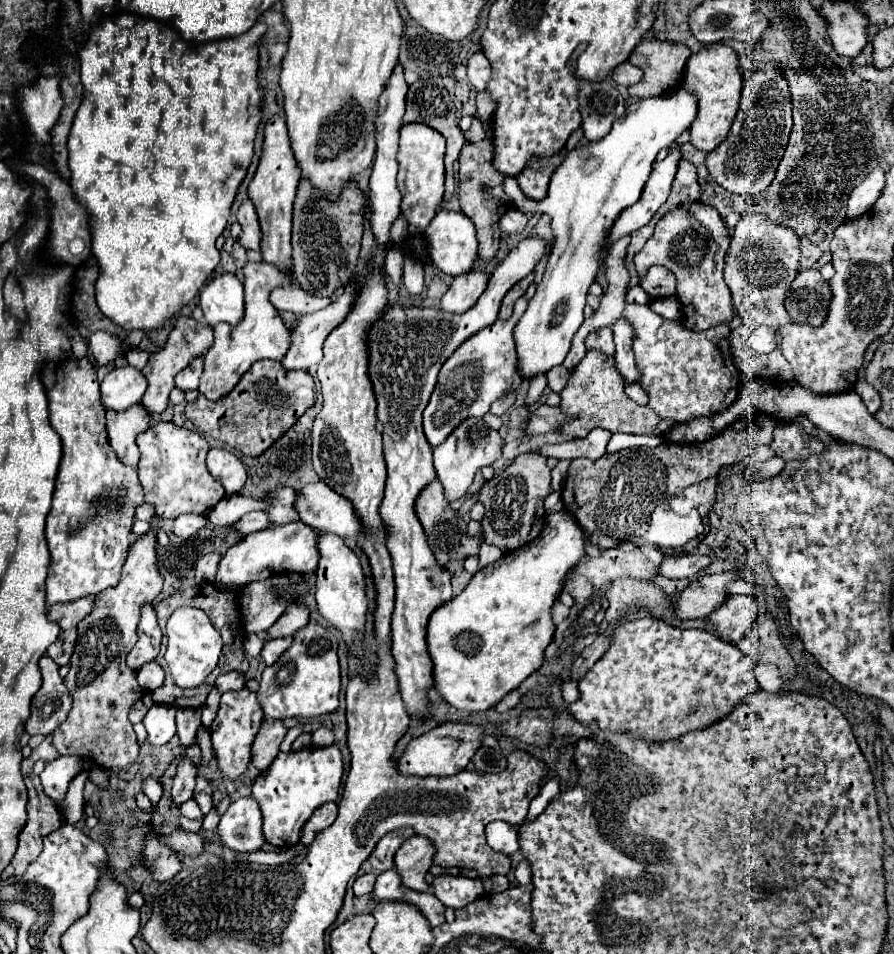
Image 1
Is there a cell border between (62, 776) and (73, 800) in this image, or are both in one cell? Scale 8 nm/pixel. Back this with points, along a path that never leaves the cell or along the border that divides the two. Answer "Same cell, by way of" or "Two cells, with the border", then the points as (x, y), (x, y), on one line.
Two cells, with the border (59, 805), (64, 801), (72, 780), (80, 772), (83, 772), (84, 768)

